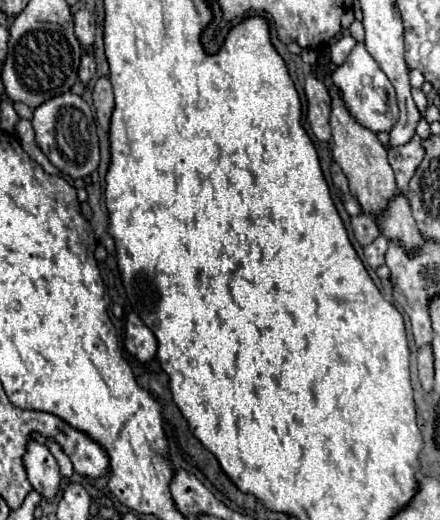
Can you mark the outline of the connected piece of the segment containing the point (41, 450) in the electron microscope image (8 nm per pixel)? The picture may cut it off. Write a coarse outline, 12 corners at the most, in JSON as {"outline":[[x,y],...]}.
{"outline":[[31,440],[23,456],[31,486],[53,500],[61,484],[57,460]]}

